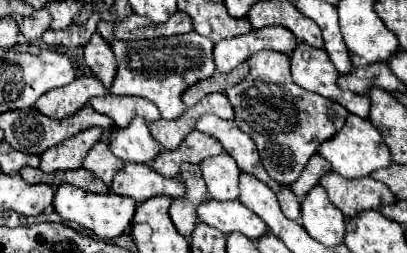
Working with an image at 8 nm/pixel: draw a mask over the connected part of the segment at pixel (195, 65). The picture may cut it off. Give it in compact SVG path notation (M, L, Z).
M194 30L188 34L152 40L112 40L110 46L118 62L110 92L116 96L140 96L154 102L164 120L178 118L186 110L180 94L194 82L212 76L216 70L212 60L214 42Z

